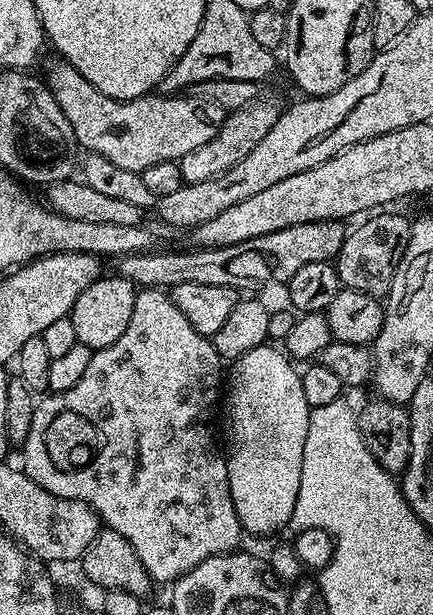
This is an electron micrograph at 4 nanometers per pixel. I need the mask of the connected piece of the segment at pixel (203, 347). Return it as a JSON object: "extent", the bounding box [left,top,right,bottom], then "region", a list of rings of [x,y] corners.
{"extent":[21,288,244,583],"region":[[[140,288],[135,295],[133,315],[127,317],[125,331],[119,333],[116,341],[111,341],[109,347],[94,350],[89,359],[89,368],[85,375],[69,391],[51,393],[47,398],[40,400],[33,411],[33,423],[29,426],[29,435],[21,446],[23,462],[21,468],[24,473],[33,479],[45,491],[58,497],[80,501],[90,507],[99,516],[100,522],[106,528],[117,531],[133,547],[141,567],[152,579],[152,582],[167,581],[173,583],[181,575],[185,575],[197,563],[222,553],[234,553],[240,548],[239,537],[244,531],[239,526],[237,507],[233,507],[233,495],[229,491],[229,471],[227,470],[226,456],[219,454],[219,441],[215,438],[215,408],[221,405],[221,386],[225,381],[225,362],[217,355],[212,338],[202,337],[177,311],[170,292],[161,289]]]}

